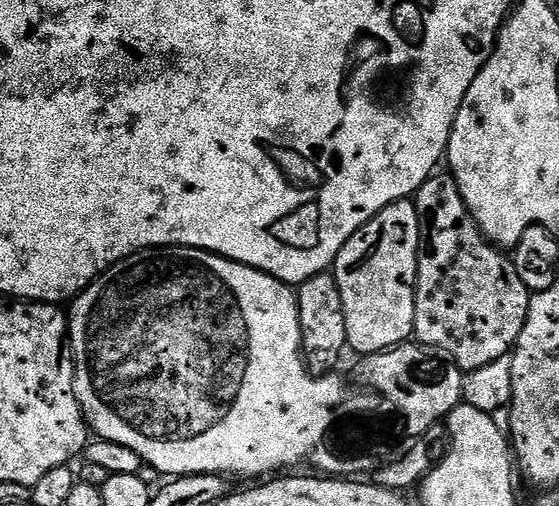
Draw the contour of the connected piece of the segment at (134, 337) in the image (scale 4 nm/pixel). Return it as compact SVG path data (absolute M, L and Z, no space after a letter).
M159 246L152 250L142 250L140 254L133 254L130 258L116 262L108 270L98 274L92 284L72 299L72 306L73 311L70 309L67 314L69 344L77 371L77 399L85 414L86 423L98 439L131 448L131 452L139 455L142 463L156 470L158 475L234 474L237 478L261 480L266 476L300 467L305 464L305 454L309 454L313 451L313 446L317 446L321 430L325 430L328 418L325 410L334 406L337 398L341 398L340 377L314 376L305 367L294 287L278 278L272 278L270 274L264 274L262 270L222 258L220 254L210 254L207 250L196 250L190 246Z

